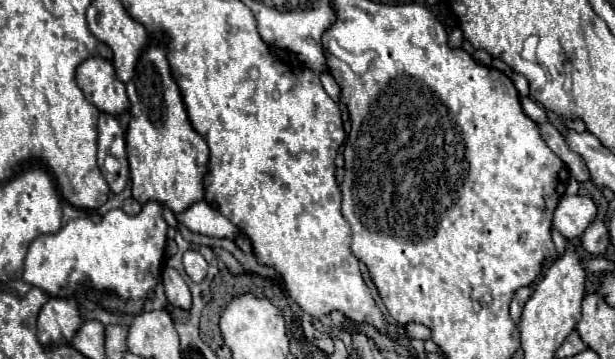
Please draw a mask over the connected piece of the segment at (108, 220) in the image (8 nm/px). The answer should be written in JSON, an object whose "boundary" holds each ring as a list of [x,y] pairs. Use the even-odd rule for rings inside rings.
{"boundary":[[[145,203],[141,213],[133,216],[114,209],[99,223],[73,219],[57,233],[39,235],[25,257],[23,279],[59,299],[69,299],[83,289],[107,291],[121,299],[155,299],[167,239],[167,223],[161,211],[159,203]]]}

